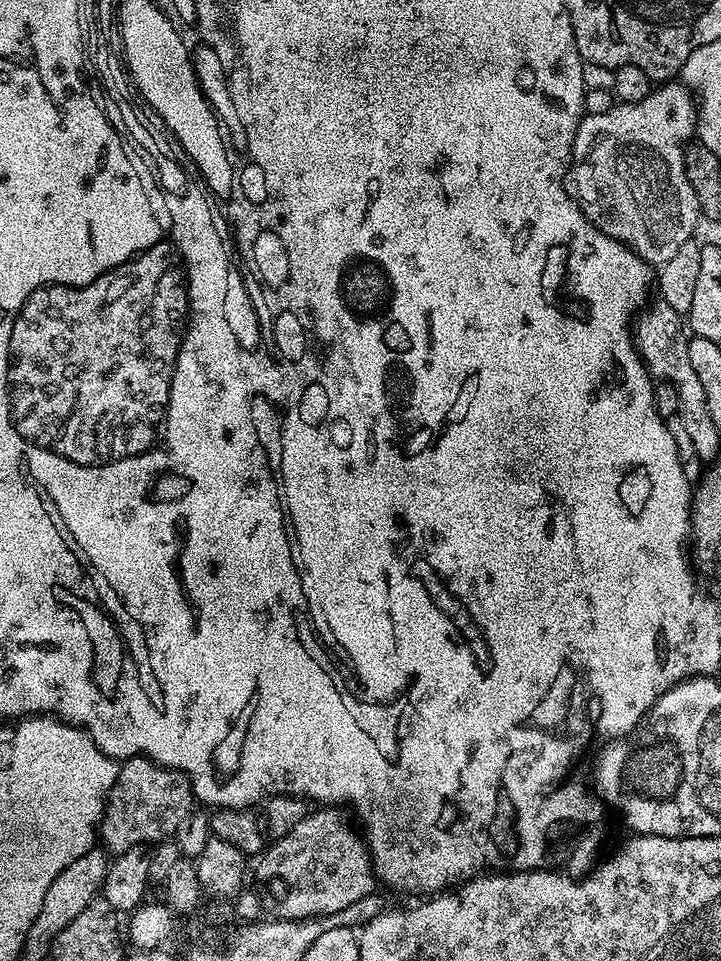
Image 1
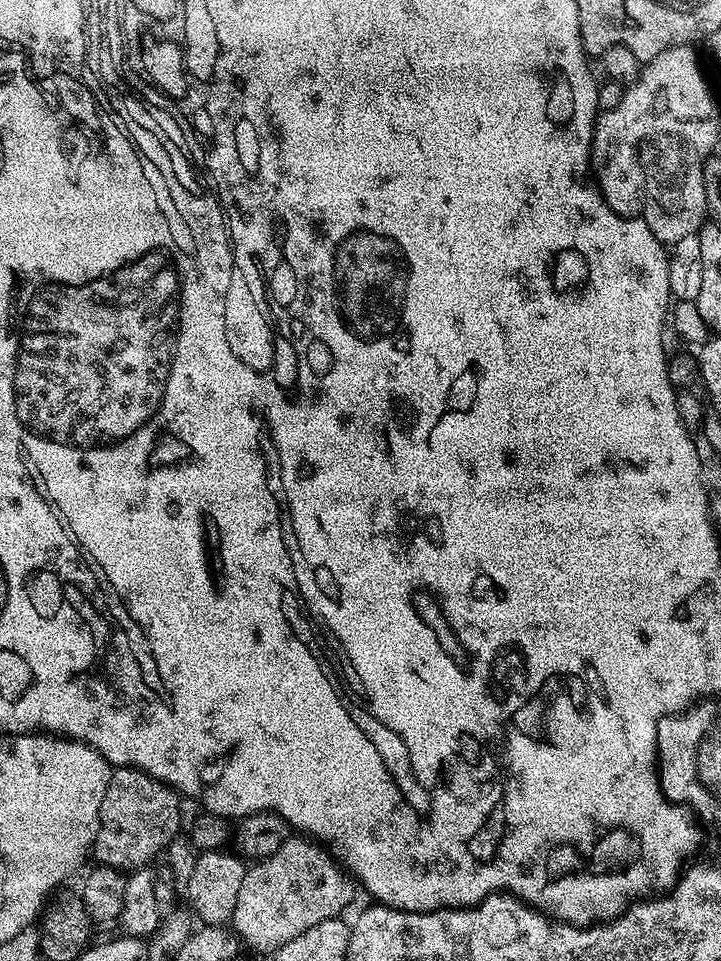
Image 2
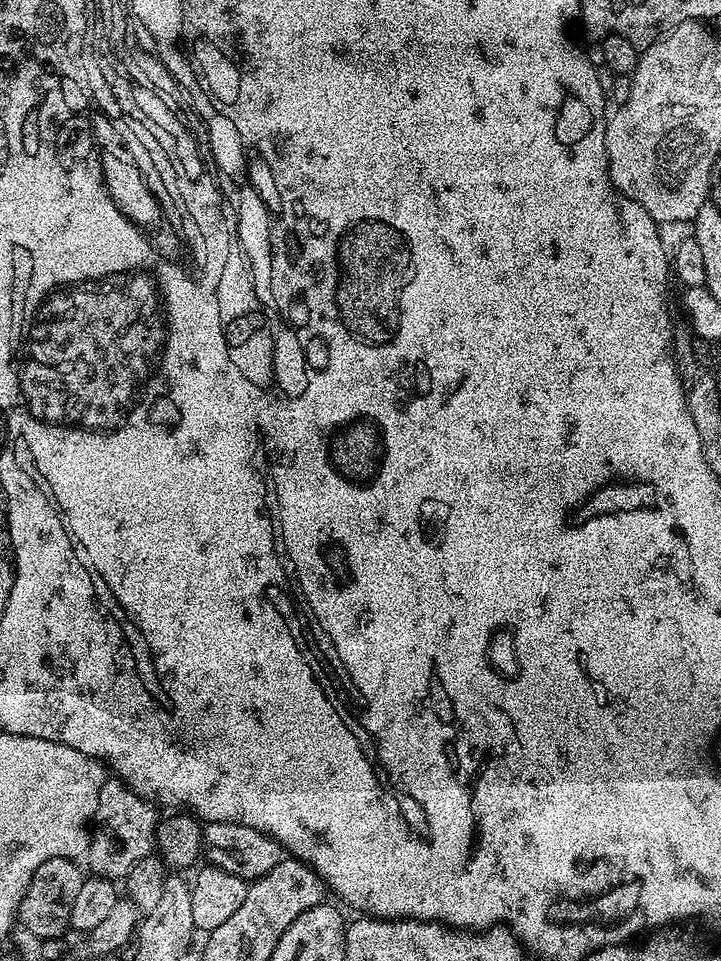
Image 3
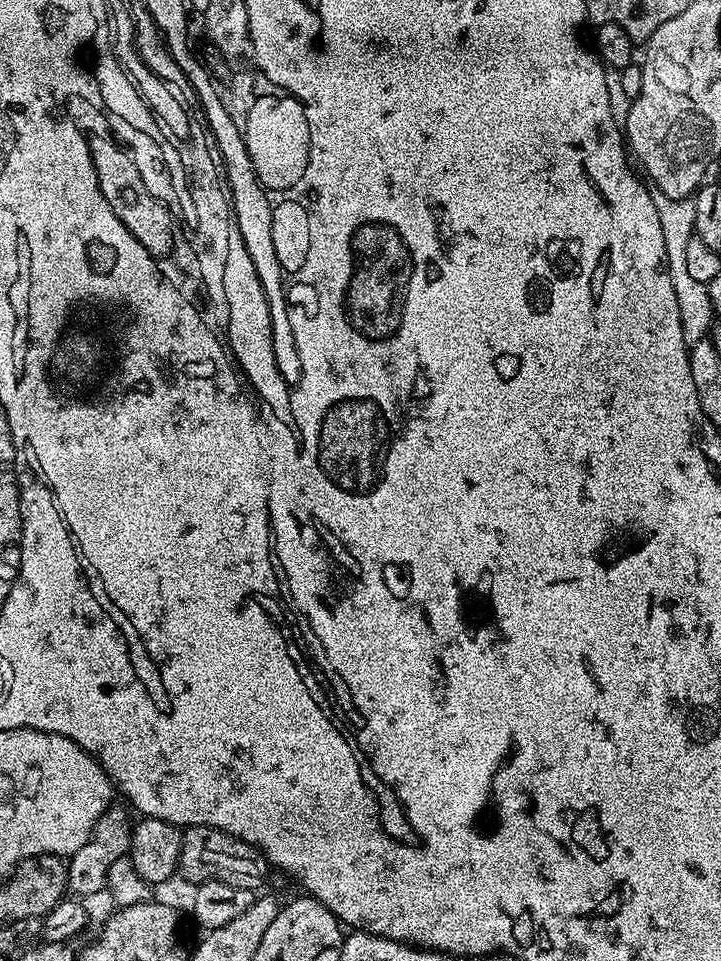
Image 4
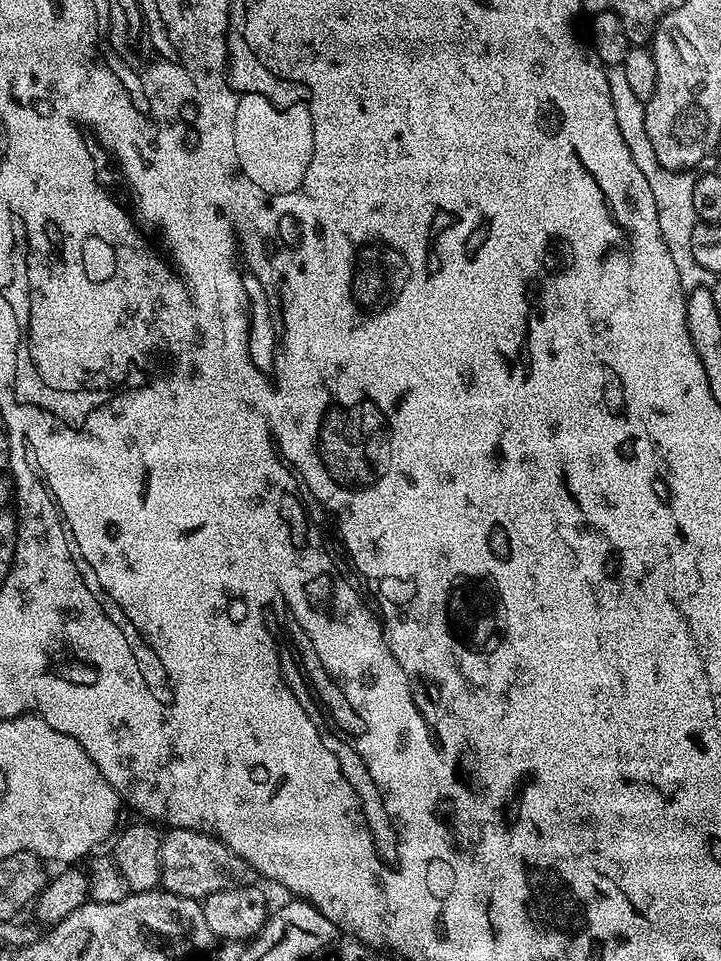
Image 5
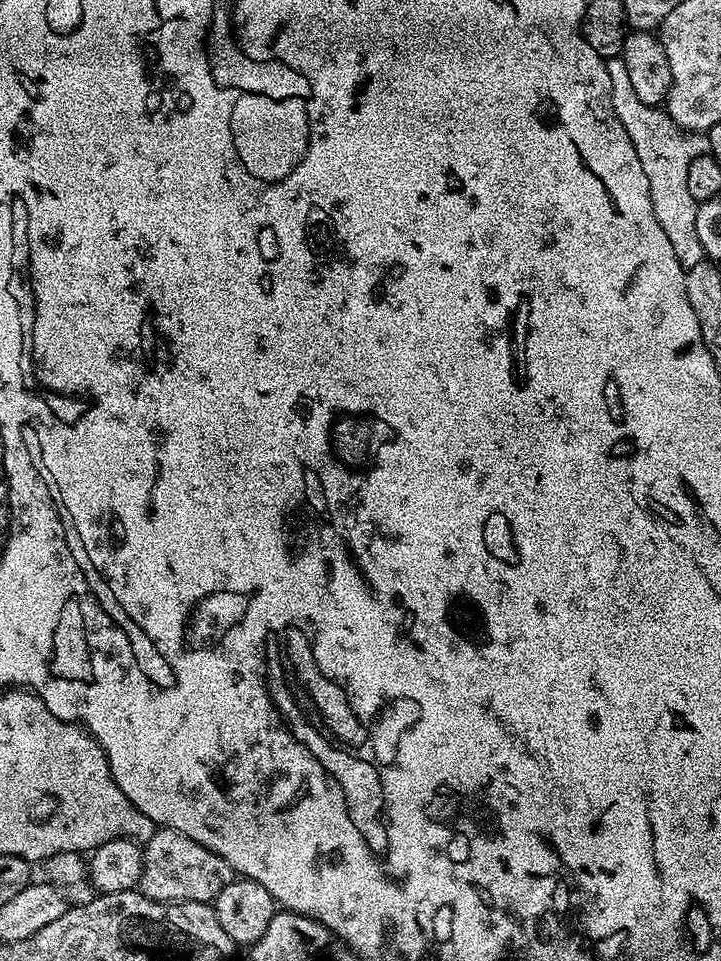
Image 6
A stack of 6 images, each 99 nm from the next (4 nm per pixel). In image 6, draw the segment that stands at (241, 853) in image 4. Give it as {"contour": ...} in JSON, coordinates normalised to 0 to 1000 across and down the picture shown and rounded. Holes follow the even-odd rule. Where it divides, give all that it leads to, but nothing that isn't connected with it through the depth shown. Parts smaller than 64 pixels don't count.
{"contour":[[[218,861],[197,883],[200,903],[196,905],[193,927],[223,941],[286,941],[298,938],[300,931],[325,914],[322,903],[302,889],[239,862]]]}

